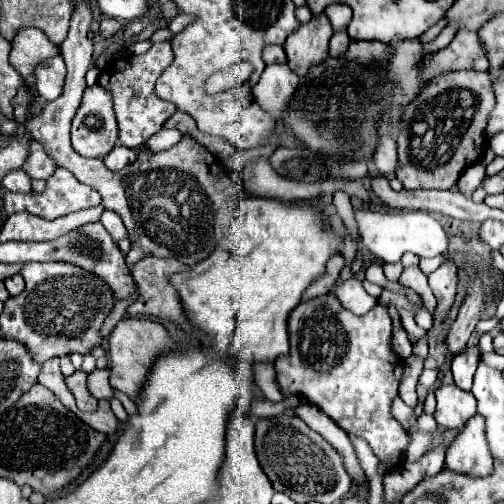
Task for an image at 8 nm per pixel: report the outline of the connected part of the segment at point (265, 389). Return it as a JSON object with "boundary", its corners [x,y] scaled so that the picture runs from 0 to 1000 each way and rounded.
{"boundary":[[[508,722],[504,738],[508,738],[508,762],[520,774],[520,782],[540,798],[556,798],[560,782],[556,782],[556,770],[548,762],[544,726],[540,722]]]}

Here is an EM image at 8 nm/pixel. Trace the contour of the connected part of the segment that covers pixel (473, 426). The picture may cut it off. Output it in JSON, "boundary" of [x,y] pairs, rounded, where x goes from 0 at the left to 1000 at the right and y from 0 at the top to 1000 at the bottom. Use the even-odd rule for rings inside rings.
{"boundary":[[[944,821],[897,873],[885,893],[881,925],[933,944],[968,944],[968,937],[976,937],[976,897],[968,889],[960,829],[952,821]]]}

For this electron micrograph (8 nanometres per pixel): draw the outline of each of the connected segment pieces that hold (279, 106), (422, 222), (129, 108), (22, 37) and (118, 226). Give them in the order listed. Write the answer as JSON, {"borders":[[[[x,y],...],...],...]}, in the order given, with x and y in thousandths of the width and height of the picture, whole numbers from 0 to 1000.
{"borders":[[[[532,127],[516,159],[500,171],[500,187],[520,218],[556,238],[567,202],[591,175],[591,163],[595,155],[571,127]]],[[[706,421],[710,460],[718,472],[718,484],[762,520],[790,520],[798,504],[817,500],[833,512],[861,512],[869,504],[881,504],[889,496],[893,472],[881,460],[881,452],[845,421]]],[[[310,83],[298,91],[294,103],[278,107],[278,111],[230,115],[202,139],[198,167],[222,183],[226,222],[230,222],[230,238],[234,238],[234,254],[238,254],[234,282],[242,290],[254,290],[266,298],[278,294],[349,222],[349,210],[341,202],[317,198],[306,187],[310,159],[325,143],[325,135],[333,135],[333,127],[341,123],[341,111],[345,111],[341,91],[333,83]]],[[[52,56],[52,60],[40,60],[32,67],[32,83],[24,83],[20,123],[40,147],[63,151],[63,135],[79,119],[99,115],[111,103],[115,103],[115,95],[79,60]]],[[[206,417],[198,440],[206,444],[206,452],[222,464],[222,472],[226,472],[230,480],[234,480],[238,472],[250,472],[250,468],[254,468],[254,460],[250,460],[250,452],[246,452],[246,444],[242,444],[242,437],[238,437],[238,429],[234,429],[230,421]]]]}

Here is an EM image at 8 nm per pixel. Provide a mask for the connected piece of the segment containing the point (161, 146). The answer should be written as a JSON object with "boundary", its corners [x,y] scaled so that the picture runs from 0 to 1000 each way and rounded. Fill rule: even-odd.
{"boundary":[[[321,254],[306,274],[298,274],[286,294],[298,298],[298,302],[313,302],[313,298],[329,298],[345,286],[353,286],[357,278],[365,274],[365,266],[357,258],[333,258],[333,254]]]}

